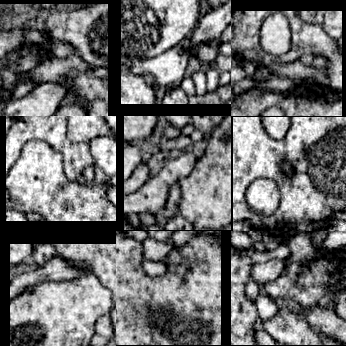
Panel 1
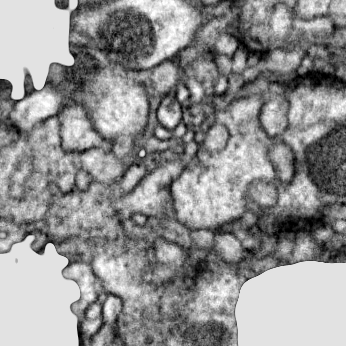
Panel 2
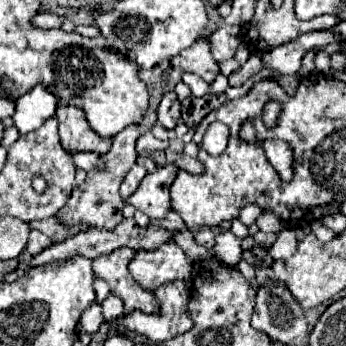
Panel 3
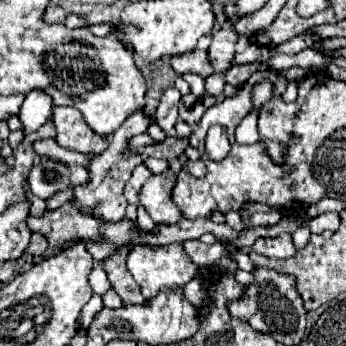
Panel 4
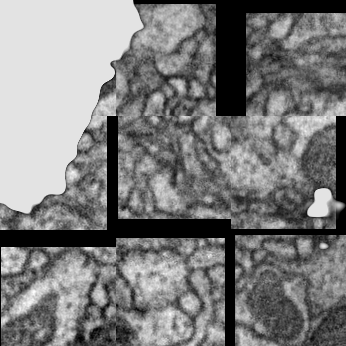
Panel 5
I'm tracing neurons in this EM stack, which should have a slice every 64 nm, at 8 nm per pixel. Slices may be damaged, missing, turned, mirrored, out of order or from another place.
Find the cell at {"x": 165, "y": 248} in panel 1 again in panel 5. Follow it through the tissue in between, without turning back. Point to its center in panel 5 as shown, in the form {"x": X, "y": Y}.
{"x": 158, "y": 278}

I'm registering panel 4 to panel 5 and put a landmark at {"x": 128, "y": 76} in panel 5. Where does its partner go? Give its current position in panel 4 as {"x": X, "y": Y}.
{"x": 143, "y": 73}

